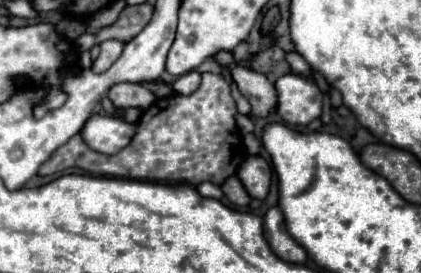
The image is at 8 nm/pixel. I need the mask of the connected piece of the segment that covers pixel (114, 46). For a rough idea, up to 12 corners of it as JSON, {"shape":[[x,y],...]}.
{"shape":[[100,43],[100,55],[92,63],[94,73],[104,73],[122,55],[124,43]]}

